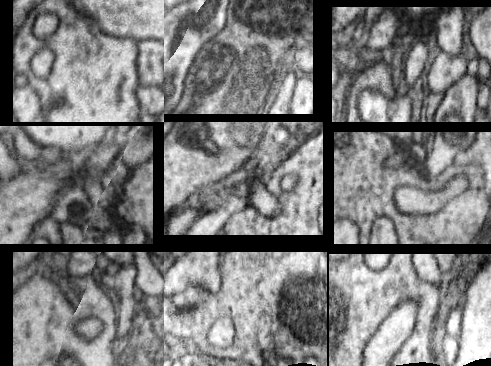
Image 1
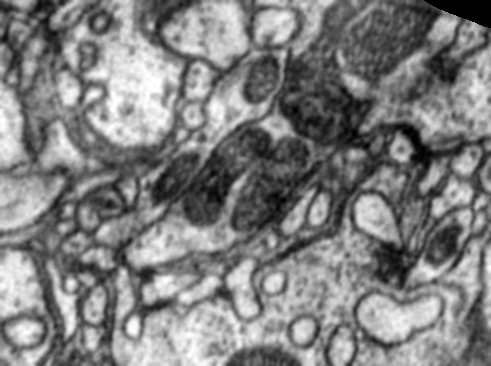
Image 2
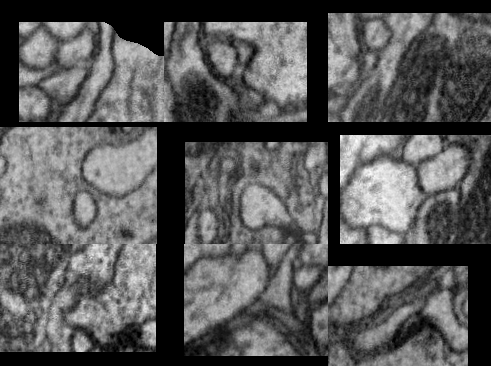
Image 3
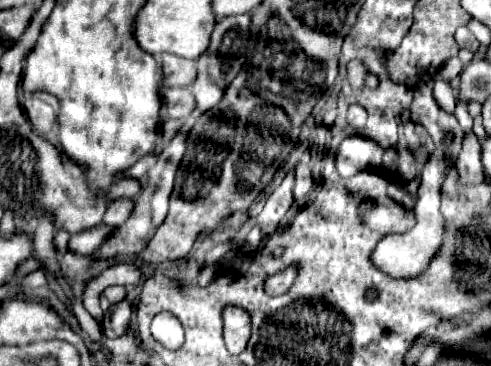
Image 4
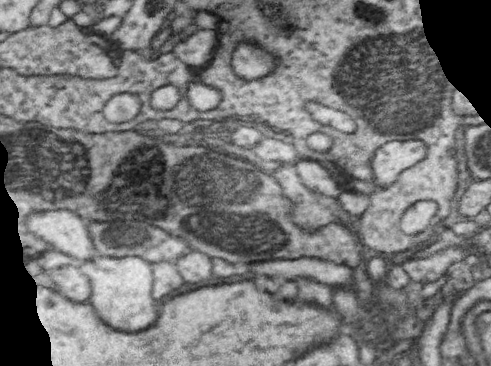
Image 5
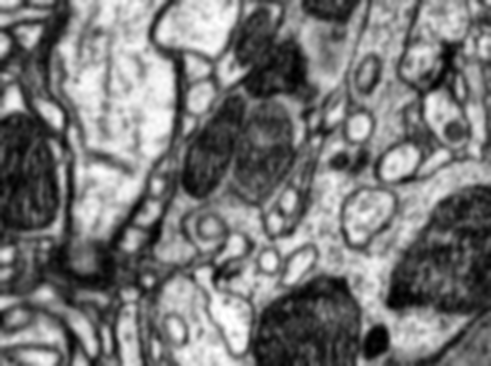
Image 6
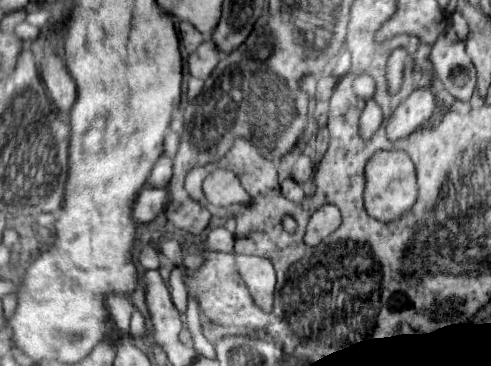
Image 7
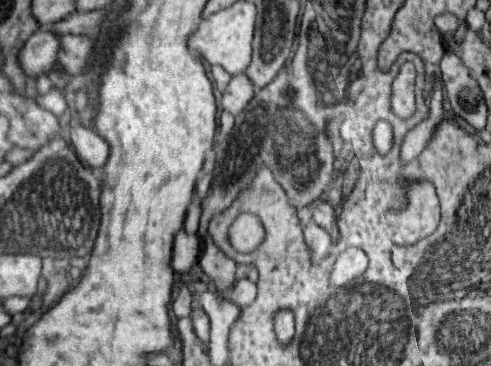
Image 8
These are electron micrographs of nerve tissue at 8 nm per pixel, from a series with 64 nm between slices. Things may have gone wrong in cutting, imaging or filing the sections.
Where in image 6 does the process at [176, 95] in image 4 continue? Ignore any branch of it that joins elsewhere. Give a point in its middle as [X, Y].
[199, 99]

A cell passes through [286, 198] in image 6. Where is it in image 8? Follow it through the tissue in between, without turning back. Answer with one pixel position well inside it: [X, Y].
[325, 216]

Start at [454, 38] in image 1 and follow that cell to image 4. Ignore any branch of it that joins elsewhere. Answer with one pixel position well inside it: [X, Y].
[453, 67]

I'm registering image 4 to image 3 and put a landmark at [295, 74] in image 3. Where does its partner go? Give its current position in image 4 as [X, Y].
[110, 135]

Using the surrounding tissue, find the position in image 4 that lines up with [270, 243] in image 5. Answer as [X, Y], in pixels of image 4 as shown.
[189, 178]

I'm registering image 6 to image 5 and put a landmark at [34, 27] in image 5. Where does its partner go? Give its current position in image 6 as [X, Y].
[470, 7]

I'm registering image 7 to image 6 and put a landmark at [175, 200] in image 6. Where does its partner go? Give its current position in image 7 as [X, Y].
[182, 162]

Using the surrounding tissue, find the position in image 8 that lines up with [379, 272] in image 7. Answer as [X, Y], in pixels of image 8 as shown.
[405, 318]

